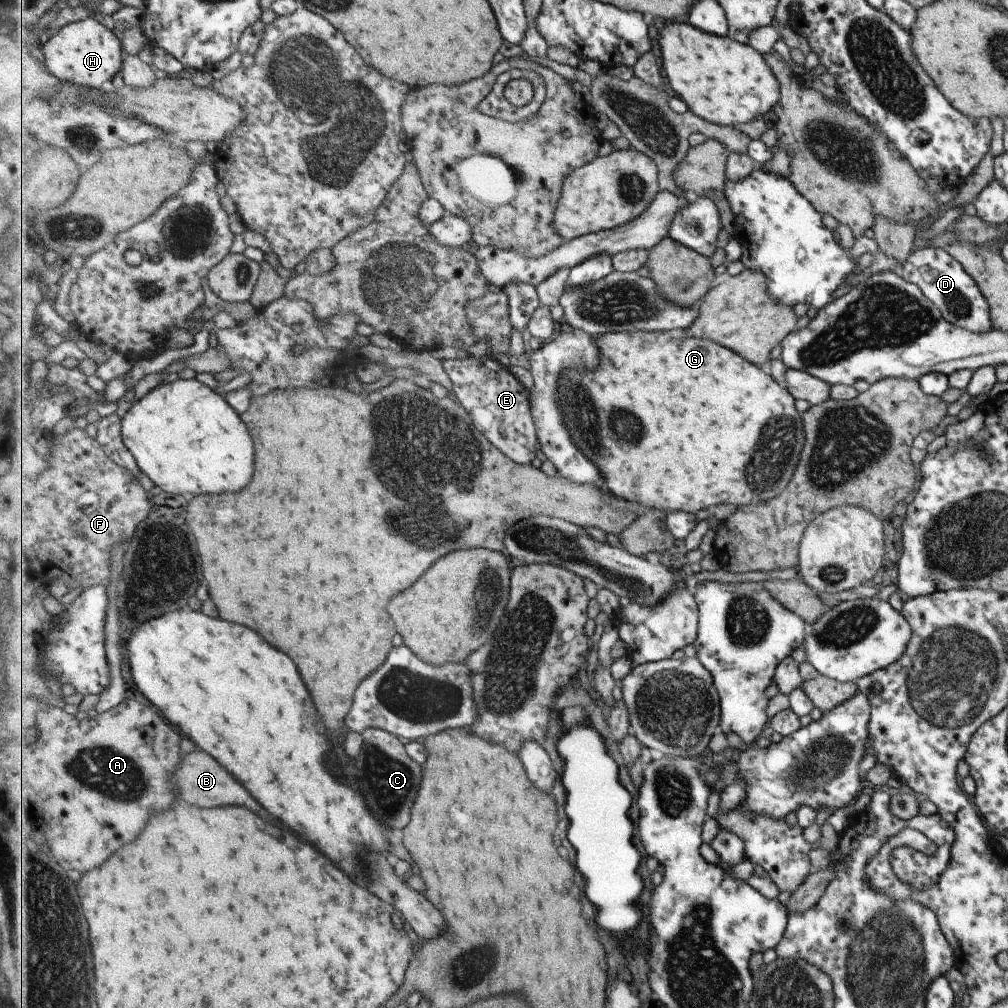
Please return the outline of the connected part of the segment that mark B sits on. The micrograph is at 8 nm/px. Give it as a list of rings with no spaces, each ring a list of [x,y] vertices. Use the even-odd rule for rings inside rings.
[[[195,750],[189,754],[183,754],[183,762],[178,764],[178,769],[175,771],[173,782],[175,788],[179,792],[179,798],[185,802],[191,802],[195,806],[203,806],[203,808],[217,808],[217,806],[231,806],[231,804],[239,804],[245,806],[247,800],[247,808],[261,812],[261,804],[247,792],[245,786],[241,786],[215,758],[211,758],[209,754]]]

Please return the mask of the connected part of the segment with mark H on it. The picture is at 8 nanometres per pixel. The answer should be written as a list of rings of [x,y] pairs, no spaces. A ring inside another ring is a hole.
[[[86,18],[78,22],[67,24],[62,30],[52,34],[49,38],[42,40],[43,54],[47,70],[60,81],[66,81],[83,87],[96,87],[97,89],[109,85],[112,78],[120,73],[124,64],[125,51],[122,41],[103,24],[99,24],[93,18]]]

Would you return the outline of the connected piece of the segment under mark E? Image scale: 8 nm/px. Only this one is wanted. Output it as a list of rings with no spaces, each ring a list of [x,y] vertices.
[[[470,356],[468,359],[443,360],[443,367],[446,374],[452,381],[452,389],[458,401],[468,410],[474,418],[475,426],[482,431],[484,435],[499,450],[502,450],[511,460],[518,463],[531,464],[537,457],[538,430],[534,421],[534,412],[531,402],[529,402],[529,390],[509,372],[508,367],[491,357]]]

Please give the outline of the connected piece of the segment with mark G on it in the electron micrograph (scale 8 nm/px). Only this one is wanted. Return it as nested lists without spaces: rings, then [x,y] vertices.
[[[633,331],[607,334],[593,337],[600,350],[600,361],[596,369],[585,365],[575,365],[565,369],[558,378],[559,404],[564,416],[565,426],[569,429],[576,445],[591,458],[601,472],[605,474],[604,486],[619,498],[639,503],[645,511],[650,509],[685,511],[711,510],[719,504],[739,504],[752,507],[770,502],[786,488],[790,478],[794,476],[793,468],[797,468],[801,454],[801,428],[799,416],[793,408],[793,396],[775,378],[763,372],[759,365],[743,358],[741,354],[711,339],[693,337],[675,331]]]

